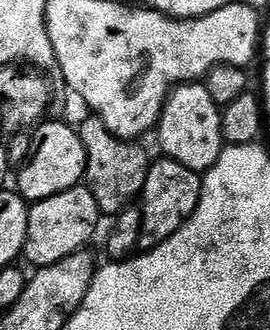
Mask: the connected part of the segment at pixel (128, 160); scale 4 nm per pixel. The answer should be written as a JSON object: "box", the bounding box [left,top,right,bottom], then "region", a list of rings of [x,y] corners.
{"box":[78,114,150,218],"region":[[[88,114],[78,131],[82,138],[82,146],[86,146],[86,170],[84,180],[90,194],[94,194],[94,202],[98,202],[101,213],[105,217],[115,218],[121,212],[133,207],[144,190],[146,174],[150,163],[150,155],[143,148],[143,143],[123,140],[114,135],[95,114]]]}

